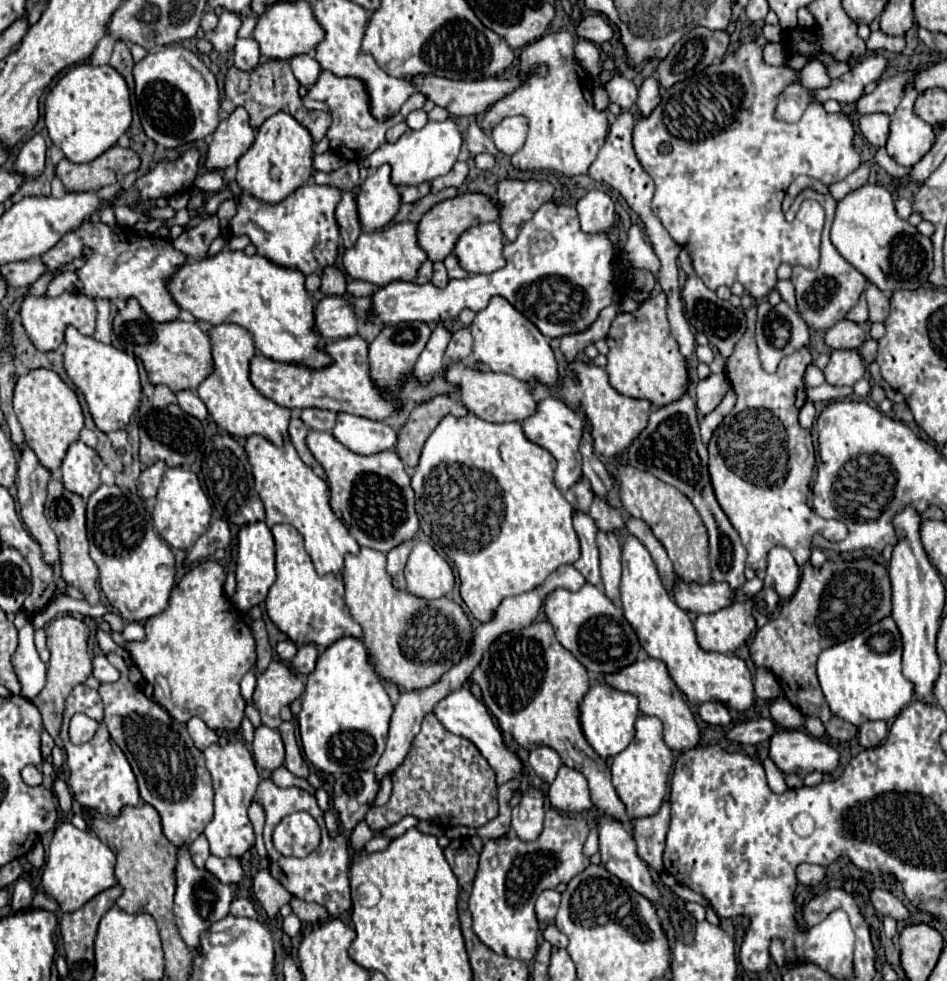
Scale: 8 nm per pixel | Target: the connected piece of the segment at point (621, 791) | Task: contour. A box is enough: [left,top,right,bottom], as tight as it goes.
[611,715,673,819]

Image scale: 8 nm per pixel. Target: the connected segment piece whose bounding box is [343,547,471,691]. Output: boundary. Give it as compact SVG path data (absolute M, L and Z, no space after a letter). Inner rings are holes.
M363 547L357 555L345 555L343 567L345 603L351 617L363 629L363 643L375 673L399 691L433 685L453 663L459 663L471 639L471 623L463 609L449 597L425 601L411 593L399 593L385 571L385 555Z

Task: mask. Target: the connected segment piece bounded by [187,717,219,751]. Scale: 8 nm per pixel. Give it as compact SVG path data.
M197 717L189 719L187 731L189 731L189 735L191 735L191 739L193 739L193 743L195 743L195 747L197 747L199 751L205 751L209 745L213 745L213 743L219 739L217 733L211 731L211 729L209 729L201 719L197 719Z

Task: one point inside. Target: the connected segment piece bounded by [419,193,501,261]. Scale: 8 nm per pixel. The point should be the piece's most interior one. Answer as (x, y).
(444, 223)

